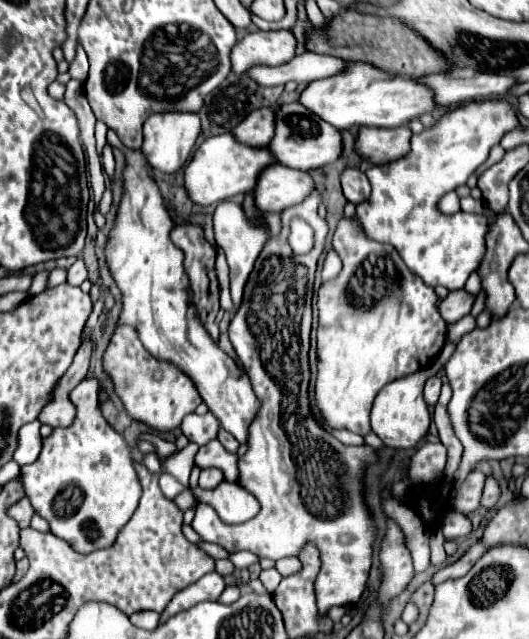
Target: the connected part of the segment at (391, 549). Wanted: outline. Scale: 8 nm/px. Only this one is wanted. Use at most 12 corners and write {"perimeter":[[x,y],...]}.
{"perimeter":[[387,521],[381,541],[379,603],[399,595],[413,577],[403,531]]}

